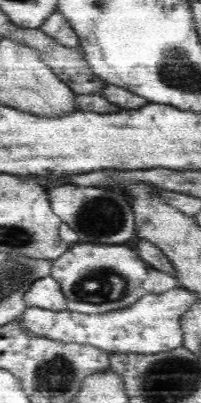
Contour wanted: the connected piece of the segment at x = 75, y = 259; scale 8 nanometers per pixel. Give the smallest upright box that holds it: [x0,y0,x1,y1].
[52,244,149,314]

